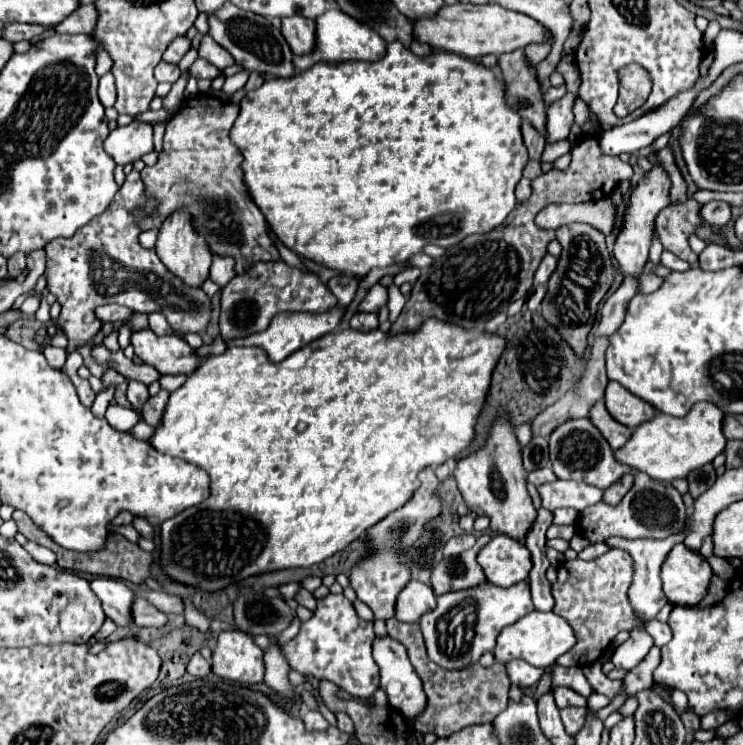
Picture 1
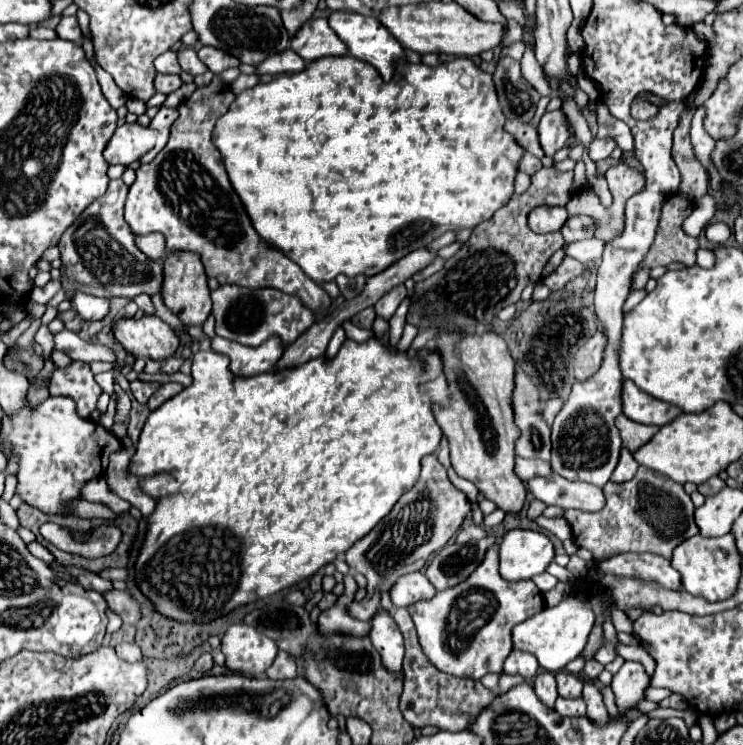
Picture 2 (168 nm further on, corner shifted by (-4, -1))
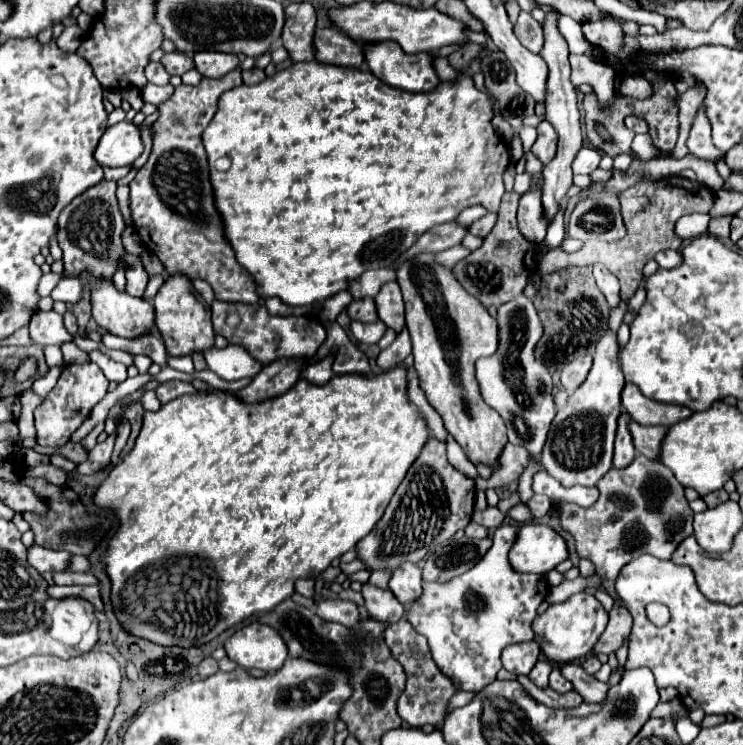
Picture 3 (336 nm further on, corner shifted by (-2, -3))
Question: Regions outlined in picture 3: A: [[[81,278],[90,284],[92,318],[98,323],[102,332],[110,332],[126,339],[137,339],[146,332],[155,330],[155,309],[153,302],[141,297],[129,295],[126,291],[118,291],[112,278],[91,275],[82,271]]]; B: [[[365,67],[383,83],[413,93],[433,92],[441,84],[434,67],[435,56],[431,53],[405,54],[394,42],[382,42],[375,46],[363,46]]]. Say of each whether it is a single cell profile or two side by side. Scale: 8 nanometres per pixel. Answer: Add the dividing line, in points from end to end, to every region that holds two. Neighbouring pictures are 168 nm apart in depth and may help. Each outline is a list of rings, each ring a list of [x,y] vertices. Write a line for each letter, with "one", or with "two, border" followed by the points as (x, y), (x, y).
A: one
B: one

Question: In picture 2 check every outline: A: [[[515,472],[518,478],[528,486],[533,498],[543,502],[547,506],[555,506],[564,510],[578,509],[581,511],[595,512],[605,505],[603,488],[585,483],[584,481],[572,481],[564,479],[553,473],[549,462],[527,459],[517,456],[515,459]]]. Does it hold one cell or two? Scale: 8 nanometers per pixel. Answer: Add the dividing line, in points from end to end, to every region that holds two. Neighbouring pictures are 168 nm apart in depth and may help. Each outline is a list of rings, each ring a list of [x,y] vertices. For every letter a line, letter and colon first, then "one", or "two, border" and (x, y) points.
A: two, border (552, 471), (549, 475), (534, 476), (526, 485)

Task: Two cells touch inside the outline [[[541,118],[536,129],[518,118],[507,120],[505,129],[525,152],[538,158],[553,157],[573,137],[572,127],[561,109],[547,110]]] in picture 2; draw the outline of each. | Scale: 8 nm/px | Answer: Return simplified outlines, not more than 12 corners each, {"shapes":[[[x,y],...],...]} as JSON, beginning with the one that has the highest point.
{"shapes":[[[561,109],[547,110],[537,126],[545,156],[573,137]],[[511,118],[505,129],[535,157],[543,158],[537,128]]]}

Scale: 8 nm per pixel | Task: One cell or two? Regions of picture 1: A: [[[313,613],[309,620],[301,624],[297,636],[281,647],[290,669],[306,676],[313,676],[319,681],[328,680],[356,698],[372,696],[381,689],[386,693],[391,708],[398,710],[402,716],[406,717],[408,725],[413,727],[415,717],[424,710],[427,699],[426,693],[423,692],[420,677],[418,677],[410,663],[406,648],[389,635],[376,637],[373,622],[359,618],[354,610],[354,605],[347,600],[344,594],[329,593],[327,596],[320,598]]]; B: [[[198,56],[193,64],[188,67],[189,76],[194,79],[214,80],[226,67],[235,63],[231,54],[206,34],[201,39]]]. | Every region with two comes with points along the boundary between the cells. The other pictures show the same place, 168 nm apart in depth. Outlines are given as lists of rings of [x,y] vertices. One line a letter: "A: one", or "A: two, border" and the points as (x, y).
A: two, border (376, 638), (372, 641), (371, 647), (373, 660), (379, 671), (379, 688)
B: two, border (199, 57), (207, 59), (221, 71)

